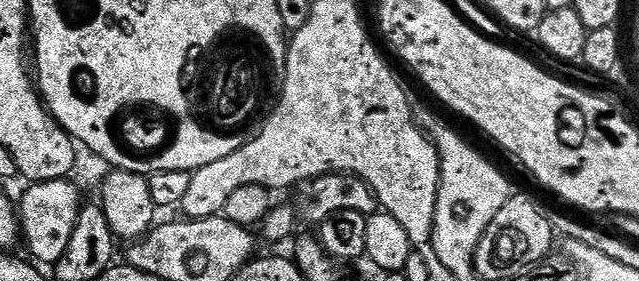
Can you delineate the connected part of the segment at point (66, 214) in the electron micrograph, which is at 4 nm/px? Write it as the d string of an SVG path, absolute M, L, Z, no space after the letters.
M69 178L51 182L38 180L28 185L29 189L21 196L21 204L19 200L19 232L23 244L25 240L29 247L28 255L38 265L57 265L59 258L63 258L63 250L67 250L67 242L71 242L71 234L75 234L75 222L81 213L83 199L73 182Z

